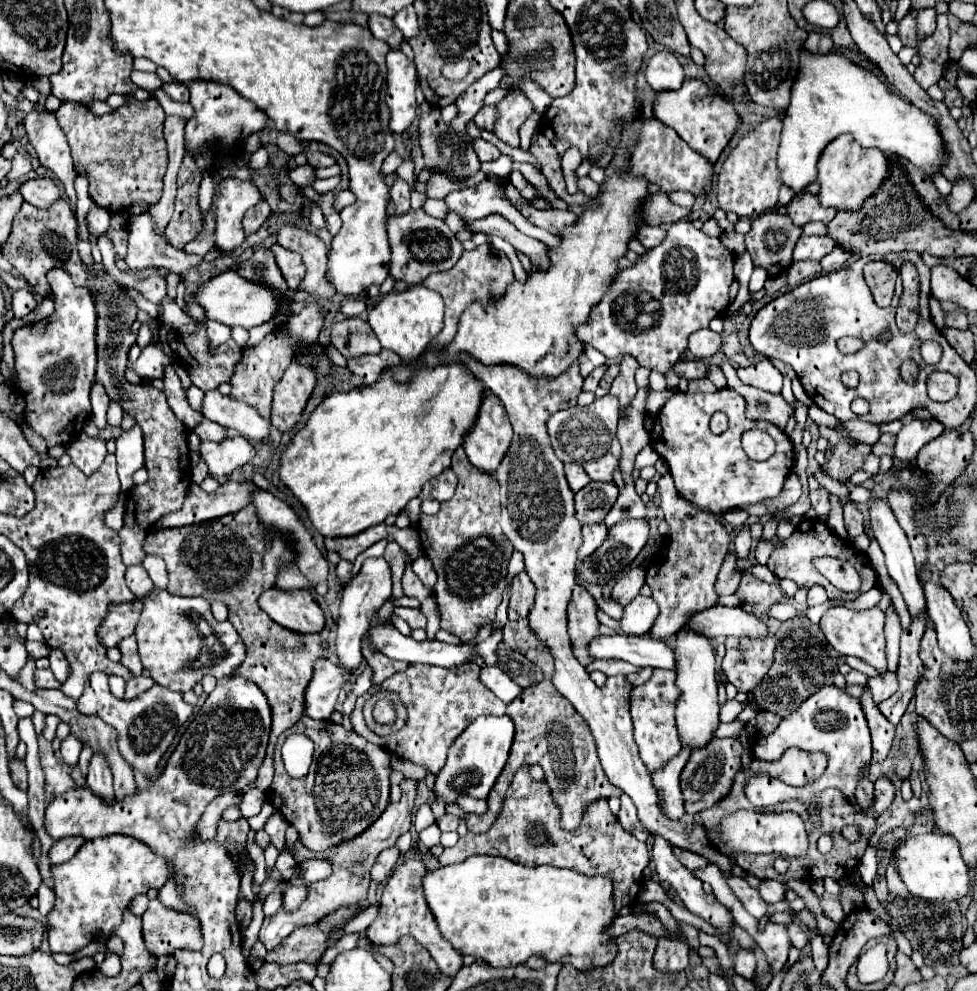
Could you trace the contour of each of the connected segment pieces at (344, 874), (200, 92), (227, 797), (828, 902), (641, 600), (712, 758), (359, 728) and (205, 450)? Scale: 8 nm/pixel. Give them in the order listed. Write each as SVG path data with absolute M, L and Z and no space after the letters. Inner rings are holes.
M403 778L403 782L399 784L401 790L403 790L403 796L397 804L389 804L387 810L365 830L361 832L359 836L351 838L351 840L343 840L339 842L331 854L325 858L333 872L329 878L323 878L319 882L313 882L311 886L307 886L307 898L305 902L301 904L299 910L295 912L285 912L285 910L279 910L275 912L273 916L265 918L263 926L261 926L261 932L259 932L259 940L265 944L267 950L275 948L285 936L289 936L297 926L307 926L307 924L315 924L319 920L323 920L325 916L333 914L335 910L339 910L341 906L359 906L363 900L367 900L367 890L369 890L369 872L371 872L371 866L375 862L375 858L379 856L381 850L385 848L391 848L395 844L395 840L405 834L411 826L411 814L413 814L413 800L415 800L415 788L417 788L417 782L411 780L411 778Z
M193 82L187 86L191 92L191 106L195 110L193 118L187 120L185 126L185 150L189 150L189 154L193 158L197 158L199 150L207 148L213 152L219 152L221 148L231 150L233 146L239 146L235 142L245 140L247 136L263 130L267 126L267 114L261 112L253 102L245 100L243 96L239 96L237 92L233 92L233 88L225 86L225 84L217 84L217 82Z
M227 792L227 794L221 794L217 796L209 806L207 810L203 812L199 824L197 824L197 834L201 840L209 840L209 838L215 838L217 834L217 824L221 820L221 814L225 808L229 806L239 806L241 802L241 794L239 792Z
M821 898L820 906L825 915L837 924L845 919L845 912L838 900Z
M637 596L637 600L631 600L623 610L623 616L619 620L621 632L633 634L633 636L647 634L653 620L657 618L657 612L659 612L659 608L653 602L653 598Z
M715 738L705 748L691 752L685 768L681 770L681 790L687 814L695 816L705 808L715 806L721 798L729 794L733 778L741 770L741 754L743 746L737 738Z
M361 696L361 698L357 700L357 704L355 704L353 714L351 714L351 724L353 724L353 730L355 730L357 734L361 734L361 736L365 736L365 738L369 740L369 728L365 726L365 722L363 722L363 714L361 714L363 704L365 704L365 700L363 700L363 696Z
M231 436L223 442L203 442L201 458L209 468L209 476L225 480L233 470L245 466L255 456L255 448L243 436Z

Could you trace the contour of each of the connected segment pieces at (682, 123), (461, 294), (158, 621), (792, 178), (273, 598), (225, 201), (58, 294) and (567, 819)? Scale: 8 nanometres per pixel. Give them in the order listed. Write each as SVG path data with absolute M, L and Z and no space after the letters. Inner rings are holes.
M685 78L679 90L657 92L653 114L663 124L671 126L693 150L697 150L701 156L707 156L711 162L717 162L721 150L727 146L735 128L739 126L739 116L735 114L733 106L695 78Z
M483 244L483 246L477 246L471 252L463 252L461 258L457 260L457 264L453 268L445 270L445 272L429 274L429 278L423 282L423 286L429 288L429 290L439 292L443 302L445 302L443 330L431 340L431 346L441 350L447 344L451 344L451 340L455 338L455 332L457 332L459 318L465 312L465 308L471 302L481 302L485 306L491 296L495 296L499 300L505 294L507 286L513 284L513 282L515 282L515 278L513 278L513 268L511 268L509 258L503 252L499 252L497 248L493 248L491 244Z
M153 590L145 600L143 600L143 612L135 630L137 642L139 642L139 654L141 654L141 664L149 672L149 676L175 692L187 692L191 690L203 674L213 674L215 678L225 678L231 676L237 664L245 658L245 646L243 640L239 638L237 630L231 626L231 622L217 622L211 614L209 602L203 598L183 598L175 596L167 590Z
M799 48L799 74L791 88L791 102L783 118L779 146L781 180L795 194L801 194L817 178L817 160L821 150L837 136L851 134L863 148L879 148L885 154L897 154L923 168L929 176L941 168L945 150L931 116L889 90L871 70L855 64L841 52L813 54Z
M273 586L259 596L259 608L293 632L321 632L325 626L325 616L307 590L285 592Z
M225 178L215 184L213 214L215 214L215 246L221 252L231 252L245 240L241 218L247 208L261 200L261 192L253 182Z
M49 270L47 282L55 296L55 312L41 322L17 328L11 344L19 392L27 402L27 424L47 440L47 446L65 446L67 440L73 440L73 436L81 432L91 412L89 390L97 364L97 308L93 294L87 288L75 286L67 270Z
M527 620L507 622L503 628L503 640L505 640L505 644L521 644L521 654L525 654L529 660L535 660L535 664L543 668L543 680L541 680L541 684L537 684L533 688L525 688L523 694L517 700L513 700L513 704L507 706L507 716L515 724L513 746L511 746L503 772L499 774L499 778L489 794L489 800L491 800L489 812L485 816L471 814L467 820L467 828L475 834L485 832L493 824L493 818L501 812L501 802L505 798L505 790L509 790L509 784L516 771L525 764L539 764L545 772L545 780L549 784L553 804L557 804L557 808L561 812L561 828L573 832L581 824L581 820L585 816L585 808L599 798L607 798L607 780L605 780L605 772L601 772L601 764L597 760L593 736L591 736L585 720L581 720L581 716L573 708L573 704L569 704L569 700L565 700L565 696L561 696L561 692L555 690L555 686L551 682L553 656L551 656L549 648L531 630L529 622Z

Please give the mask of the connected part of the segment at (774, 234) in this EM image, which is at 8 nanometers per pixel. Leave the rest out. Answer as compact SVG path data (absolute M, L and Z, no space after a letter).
M765 212L751 222L751 230L745 234L745 246L753 264L765 268L769 278L775 278L791 266L791 252L799 236L801 228L789 216Z

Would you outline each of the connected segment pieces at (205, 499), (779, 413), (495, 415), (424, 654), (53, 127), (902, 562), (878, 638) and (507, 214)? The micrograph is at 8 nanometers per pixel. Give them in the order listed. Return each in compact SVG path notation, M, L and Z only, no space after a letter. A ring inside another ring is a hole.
M225 482L221 484L213 494L203 492L197 484L191 484L183 508L179 512L173 512L171 516L163 516L155 524L155 532L163 528L179 528L179 526L191 526L197 522L221 518L225 514L237 512L239 508L245 508L249 504L249 492L255 488L253 482Z
M721 362L721 370L727 378L727 386L735 392L739 392L745 400L747 400L747 412L745 416L749 420L767 420L771 424L775 424L777 428L785 428L787 418L791 414L793 408L799 408L801 402L797 400L795 404L789 404L781 394L771 394L771 392L763 392L757 390L753 386L743 384L737 374L735 368L731 366L731 362Z
M485 390L477 420L463 440L469 462L483 472L497 470L501 456L505 456L505 448L509 448L511 436L513 430L501 400Z
M377 622L375 626L371 626L369 628L369 642L373 644L375 650L389 656L391 660L401 660L401 662L407 662L407 664L421 662L421 664L435 664L435 666L443 666L443 668L459 668L459 666L471 662L475 656L479 656L477 644L471 644L471 642L447 644L447 642L439 642L439 640L417 642L411 636L403 636L391 622Z
M31 112L25 116L25 130L29 144L35 148L39 164L49 168L65 186L65 194L75 212L75 190L73 180L77 176L71 160L71 148L65 134L61 132L53 112Z
M875 498L875 500L871 502L871 528L875 528L875 538L877 538L883 554L885 554L887 570L889 570L891 578L895 580L895 584L899 586L911 618L917 618L917 616L921 616L921 614L927 614L927 604L925 604L921 580L919 580L919 576L917 576L917 566L915 566L913 554L911 554L911 548L909 548L909 540L907 540L905 532L899 528L899 522L895 520L891 506L889 506L887 502L879 500L879 498Z
M829 608L821 618L821 630L827 638L827 642L843 656L857 656L863 662L877 668L881 674L887 672L887 660L885 660L885 636L883 636L883 620L885 614L879 608L869 610L849 610L849 608Z
M485 178L477 186L449 192L445 196L445 204L451 210L455 210L467 224L471 224L475 220L481 220L481 218L485 218L485 216L489 216L493 212L503 212L503 218L511 220L519 232L523 232L527 236L533 236L533 238L539 238L547 246L553 246L553 248L559 246L557 236L529 224L521 216L521 212L509 204L509 200L503 194L505 182L507 182L507 178L497 178L497 180Z

